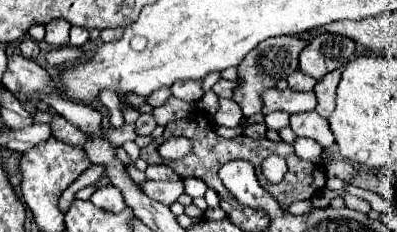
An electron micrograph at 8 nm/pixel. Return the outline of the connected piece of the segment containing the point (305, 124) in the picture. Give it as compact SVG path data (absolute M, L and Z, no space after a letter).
M315 110L291 114L291 128L297 136L311 138L317 144L321 144L323 148L329 148L335 142L333 132L329 128L329 122L323 116L319 116Z

